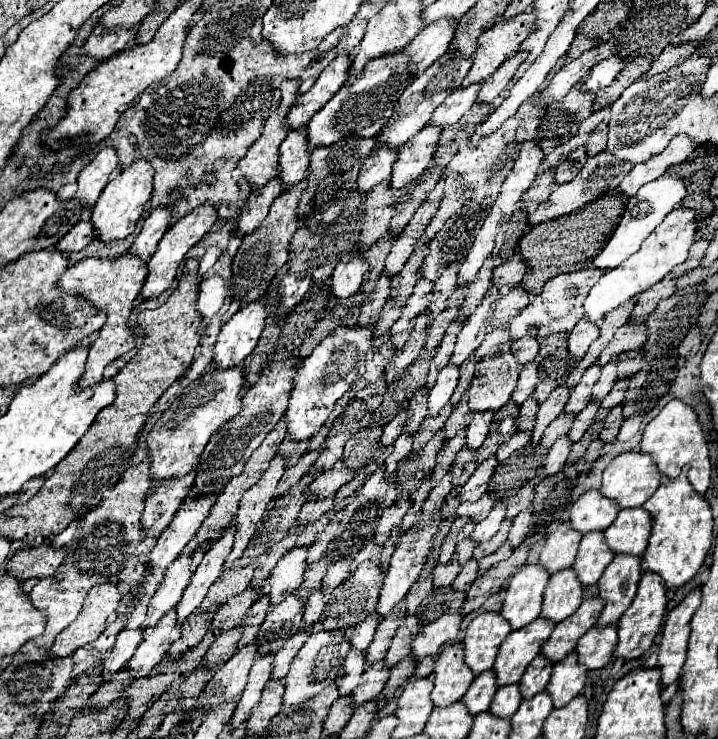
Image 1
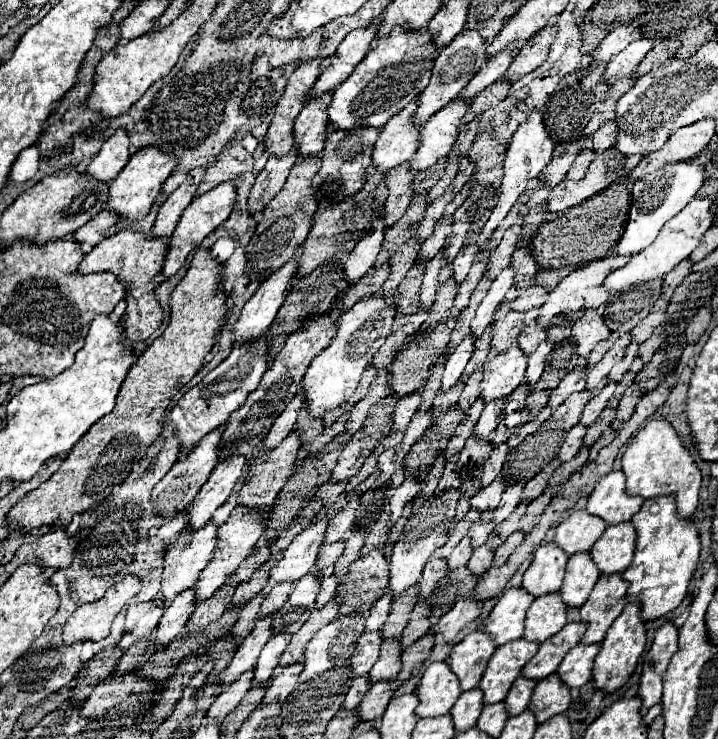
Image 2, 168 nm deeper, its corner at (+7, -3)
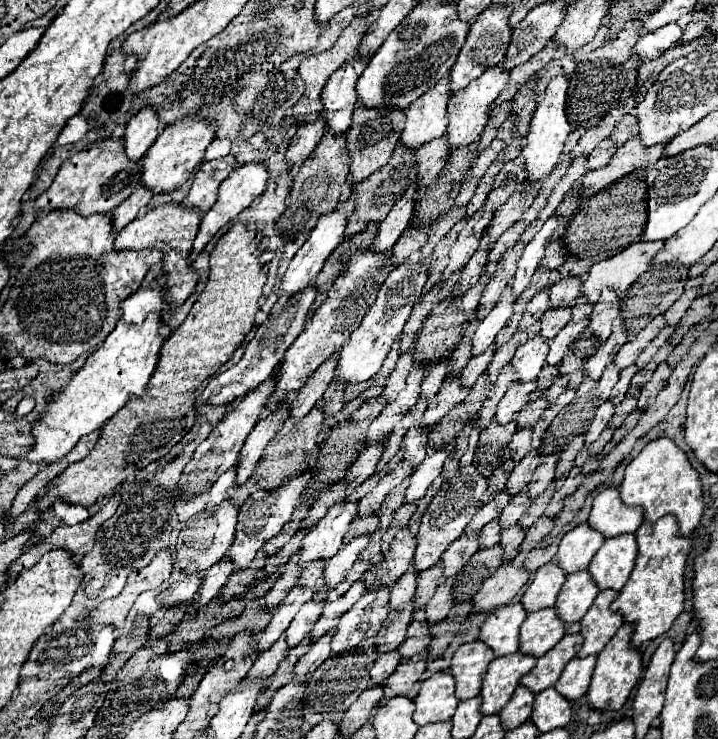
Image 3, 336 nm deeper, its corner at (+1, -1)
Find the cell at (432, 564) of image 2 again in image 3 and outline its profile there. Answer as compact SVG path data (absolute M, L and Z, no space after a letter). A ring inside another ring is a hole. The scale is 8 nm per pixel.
M472 532L472 534L462 534L460 540L454 540L448 550L442 554L442 566L444 566L444 576L454 576L460 572L460 568L470 560L472 554L476 554L480 550L480 532Z

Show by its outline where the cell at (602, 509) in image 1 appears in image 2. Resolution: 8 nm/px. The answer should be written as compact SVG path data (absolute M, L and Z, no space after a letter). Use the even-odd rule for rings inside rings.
M576 510L562 524L558 524L554 542L572 556L576 552L590 550L592 544L602 536L604 528L606 522L598 520L598 516L590 516L586 510Z

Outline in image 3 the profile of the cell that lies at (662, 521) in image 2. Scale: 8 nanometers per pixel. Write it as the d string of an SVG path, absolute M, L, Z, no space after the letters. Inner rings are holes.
M668 514L662 516L656 524L644 522L636 530L636 542L638 556L634 570L618 598L612 602L612 612L620 612L624 622L634 626L630 644L640 648L642 644L668 632L684 608L684 570L692 540L678 536L678 522L672 514Z

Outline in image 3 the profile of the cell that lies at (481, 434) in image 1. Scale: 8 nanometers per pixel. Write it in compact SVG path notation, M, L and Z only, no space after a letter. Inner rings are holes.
M536 380L532 382L512 382L512 386L506 390L498 404L498 412L494 420L498 424L508 424L514 420L514 414L522 410L526 402L530 402L530 394L536 390Z

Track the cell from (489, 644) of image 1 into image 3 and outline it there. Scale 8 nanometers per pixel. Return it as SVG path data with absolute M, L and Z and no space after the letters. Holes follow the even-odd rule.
M478 640L464 644L456 650L450 664L450 674L456 680L458 700L468 700L480 694L482 676L486 674L486 668L492 660L494 660L494 652Z

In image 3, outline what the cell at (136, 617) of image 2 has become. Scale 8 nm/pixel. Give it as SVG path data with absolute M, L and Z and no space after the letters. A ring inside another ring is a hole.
M188 574L184 580L172 584L166 592L160 594L160 602L164 606L172 606L172 604L178 604L178 602L190 602L196 594L196 590L200 588L200 574Z

